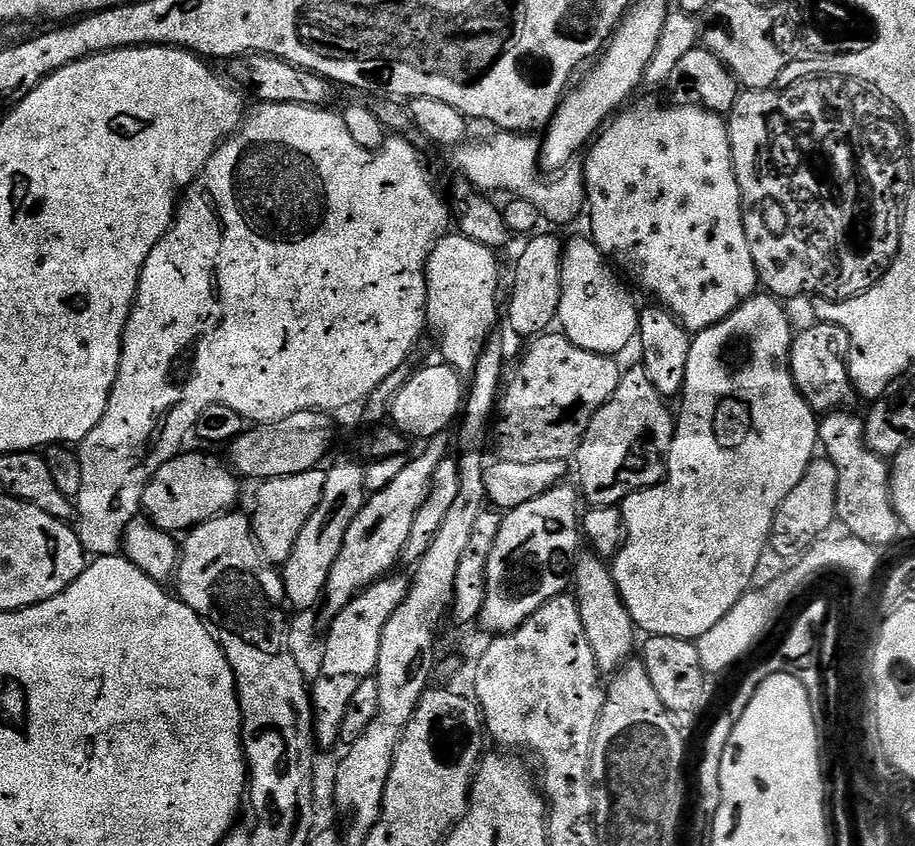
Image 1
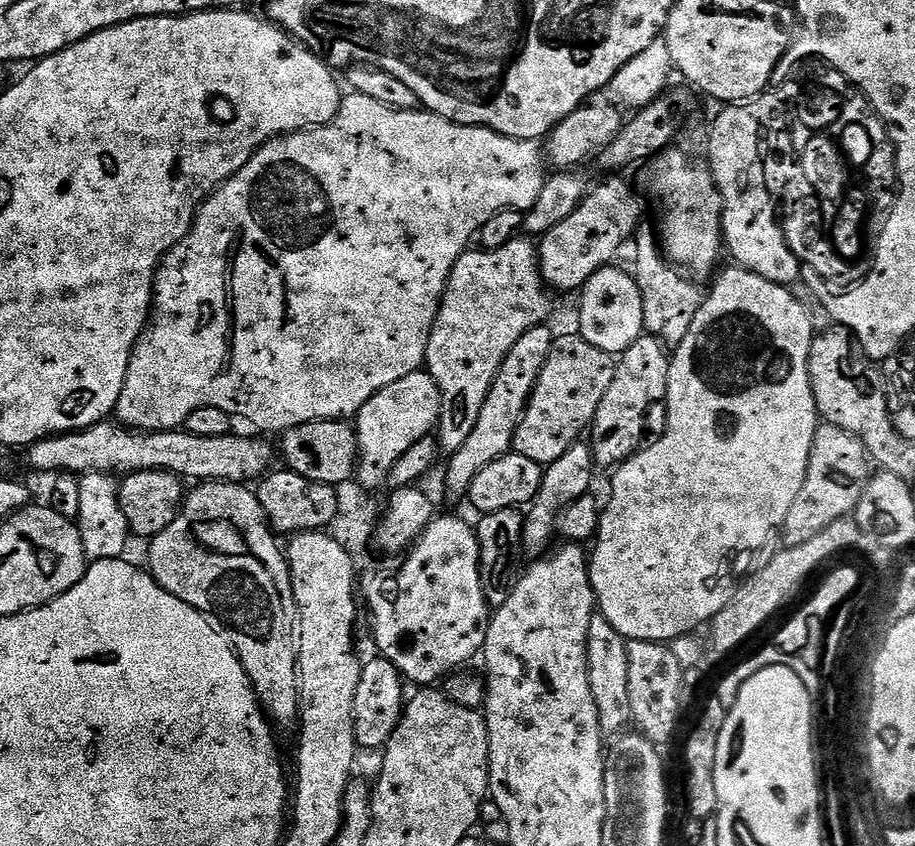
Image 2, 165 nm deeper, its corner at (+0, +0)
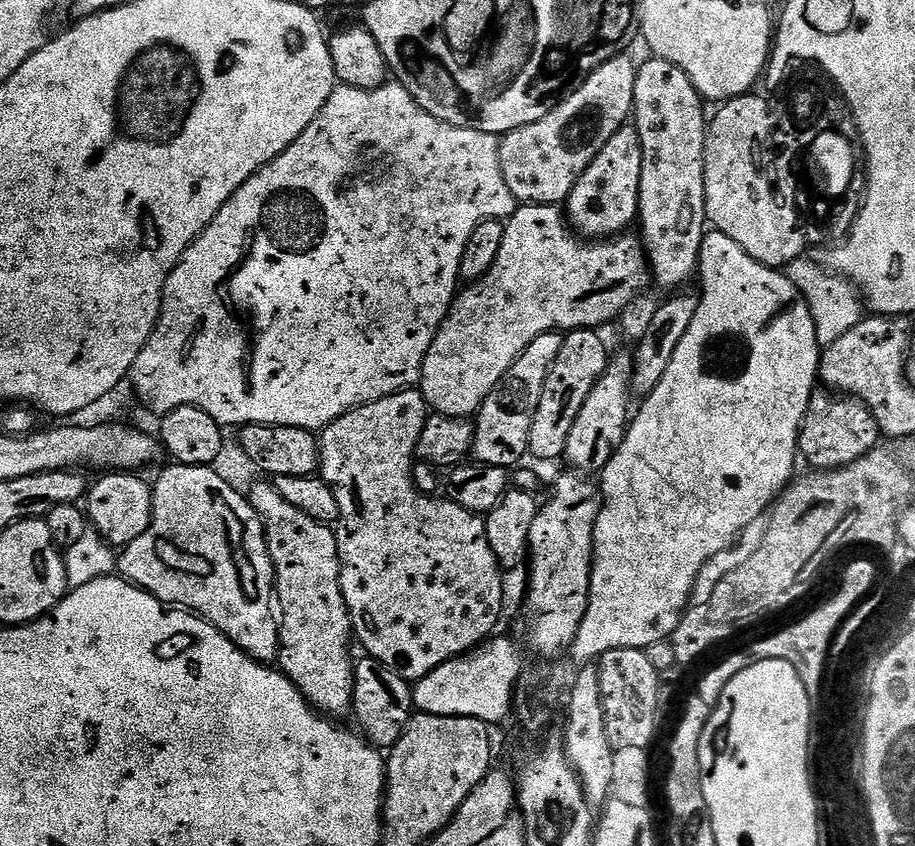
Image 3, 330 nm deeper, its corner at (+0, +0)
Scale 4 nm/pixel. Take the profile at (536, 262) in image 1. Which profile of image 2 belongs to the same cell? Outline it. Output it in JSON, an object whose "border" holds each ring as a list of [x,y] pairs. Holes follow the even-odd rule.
{"border":[[[612,174],[600,185],[589,187],[576,208],[554,230],[539,237],[540,275],[549,289],[579,293],[584,283],[600,268],[609,267],[624,243],[629,243],[634,226],[641,223],[640,206],[630,185],[620,174]]]}

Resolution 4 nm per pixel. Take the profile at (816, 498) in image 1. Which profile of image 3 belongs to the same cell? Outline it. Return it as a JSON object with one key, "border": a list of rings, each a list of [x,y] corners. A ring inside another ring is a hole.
{"border":[[[831,390],[812,393],[804,424],[800,428],[799,455],[812,463],[813,469],[844,468],[861,459],[882,440],[880,423],[863,402],[855,396],[837,394]]]}

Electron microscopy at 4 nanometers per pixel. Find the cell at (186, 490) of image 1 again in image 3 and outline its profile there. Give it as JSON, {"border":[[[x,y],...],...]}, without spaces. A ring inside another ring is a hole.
{"border":[[[112,470],[101,475],[97,484],[93,483],[86,493],[86,515],[91,527],[102,537],[107,544],[112,545],[117,550],[127,548],[134,538],[142,538],[152,521],[152,484],[144,481],[140,474],[133,474],[128,470]]]}

